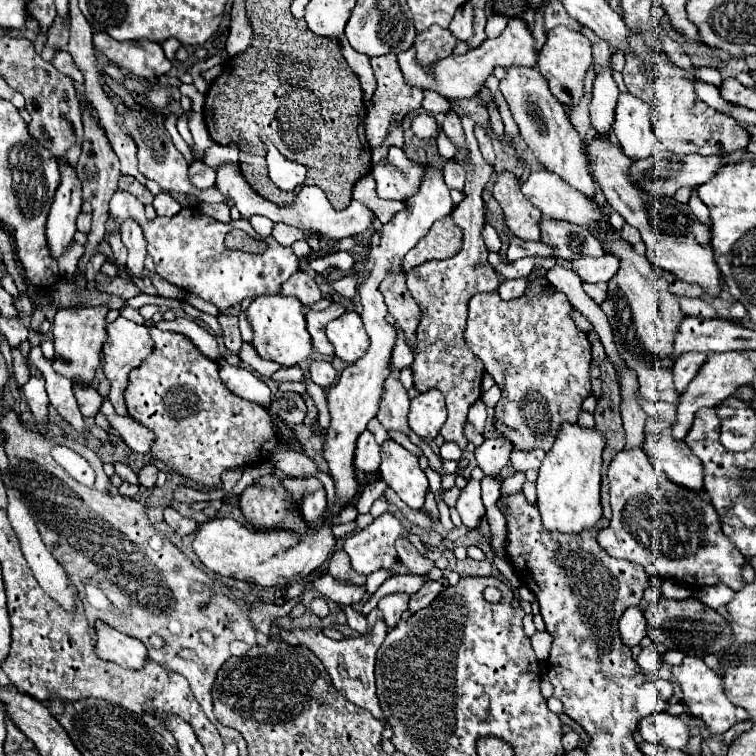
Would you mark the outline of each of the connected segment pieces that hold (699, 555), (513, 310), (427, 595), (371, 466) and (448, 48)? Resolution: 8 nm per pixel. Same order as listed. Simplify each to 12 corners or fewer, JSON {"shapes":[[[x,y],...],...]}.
{"shapes":[[[643,448],[609,464],[597,540],[651,578],[741,590],[715,506]],[[563,292],[469,300],[497,434],[549,452],[591,396]],[[443,580],[425,582],[409,596],[409,610],[429,606],[449,584]],[[371,432],[357,438],[355,468],[377,472],[381,446]],[[431,26],[417,34],[423,66],[449,56],[457,38],[449,28]]]}

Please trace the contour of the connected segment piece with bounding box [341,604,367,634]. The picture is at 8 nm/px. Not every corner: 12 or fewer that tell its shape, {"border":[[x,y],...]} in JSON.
{"border":[[343,604],[347,624],[355,632],[367,632],[367,620],[353,606]]}

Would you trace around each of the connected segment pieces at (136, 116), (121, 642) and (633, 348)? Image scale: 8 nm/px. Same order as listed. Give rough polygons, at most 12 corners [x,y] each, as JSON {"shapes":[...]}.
{"shapes":[[[125,112],[139,172],[163,192],[225,202],[213,186],[197,190],[189,164],[163,122]],[[95,622],[95,650],[101,660],[143,668],[141,640]],[[623,238],[601,310],[645,400],[677,404],[671,344],[685,316]]]}

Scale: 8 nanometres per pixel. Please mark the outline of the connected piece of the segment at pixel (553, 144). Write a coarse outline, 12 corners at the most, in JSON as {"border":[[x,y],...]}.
{"border":[[537,68],[499,84],[521,138],[563,182],[595,196],[583,140]]}

